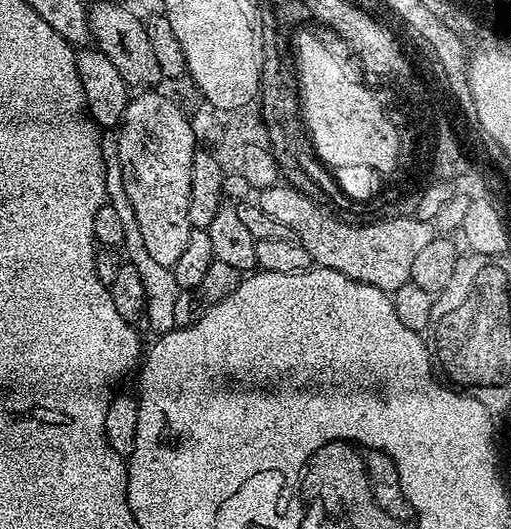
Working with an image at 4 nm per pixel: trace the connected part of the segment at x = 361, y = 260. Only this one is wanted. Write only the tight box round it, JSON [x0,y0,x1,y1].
[254,182,438,294]

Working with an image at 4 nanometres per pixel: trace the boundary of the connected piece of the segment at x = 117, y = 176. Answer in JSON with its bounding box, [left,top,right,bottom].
[100,130,182,335]

